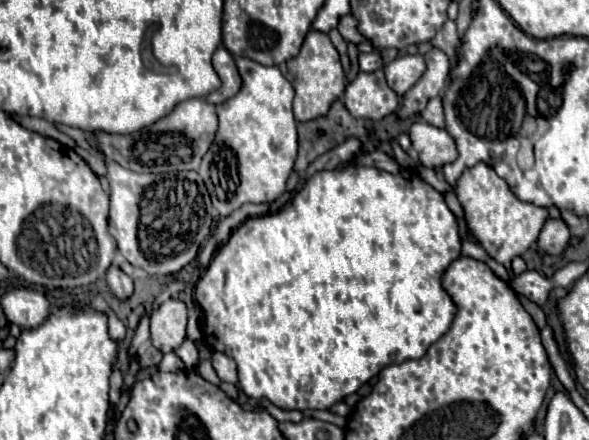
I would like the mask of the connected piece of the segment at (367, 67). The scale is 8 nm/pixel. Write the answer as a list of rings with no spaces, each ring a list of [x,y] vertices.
[[[362,52],[360,54],[360,70],[364,72],[376,72],[378,68],[382,68],[382,56],[378,52]]]

